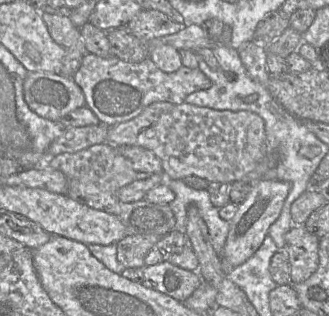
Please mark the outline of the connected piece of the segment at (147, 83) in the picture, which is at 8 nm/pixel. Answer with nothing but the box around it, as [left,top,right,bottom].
[72,53,212,127]

